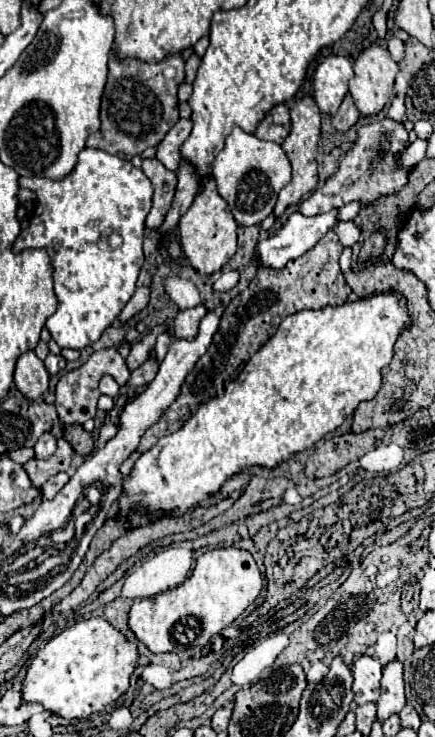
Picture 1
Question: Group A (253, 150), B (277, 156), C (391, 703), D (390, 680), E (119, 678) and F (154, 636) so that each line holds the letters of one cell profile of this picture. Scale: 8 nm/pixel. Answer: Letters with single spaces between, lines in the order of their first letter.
A B
C D
E
F

